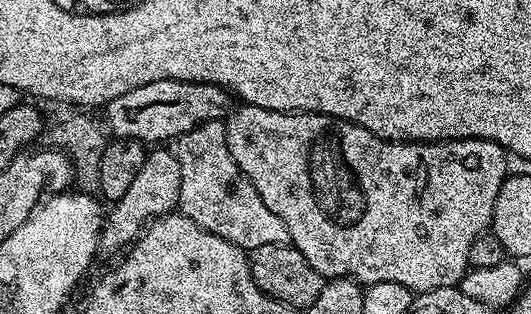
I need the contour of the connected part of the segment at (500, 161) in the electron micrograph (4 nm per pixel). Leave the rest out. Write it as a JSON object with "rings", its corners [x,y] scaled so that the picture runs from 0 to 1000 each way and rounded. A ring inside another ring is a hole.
{"rings":[[[465,328],[448,341],[443,341],[422,382],[429,478],[437,478],[437,503],[450,551],[469,573],[482,618],[497,631],[497,656],[505,656],[505,669],[512,669],[512,682],[520,682],[520,694],[527,694],[527,707],[542,720],[546,777],[557,796],[565,796],[573,822],[580,822],[588,860],[595,860],[610,885],[672,892],[684,911],[708,898],[753,898],[782,936],[823,917],[851,917],[870,895],[870,879],[885,854],[881,796],[889,796],[889,771],[896,771],[896,758],[925,723],[930,697],[934,631],[942,618],[942,592],[957,557],[953,541],[957,487],[951,471],[925,446],[838,452],[725,446],[723,436],[701,427],[676,395],[638,389],[629,369],[605,369],[599,357],[522,357]]]}

